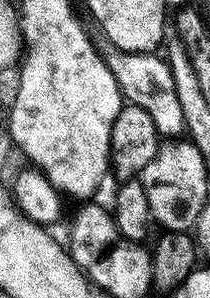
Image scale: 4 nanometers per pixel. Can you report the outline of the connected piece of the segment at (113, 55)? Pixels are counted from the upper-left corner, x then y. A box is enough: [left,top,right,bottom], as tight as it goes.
[85,19,185,138]

